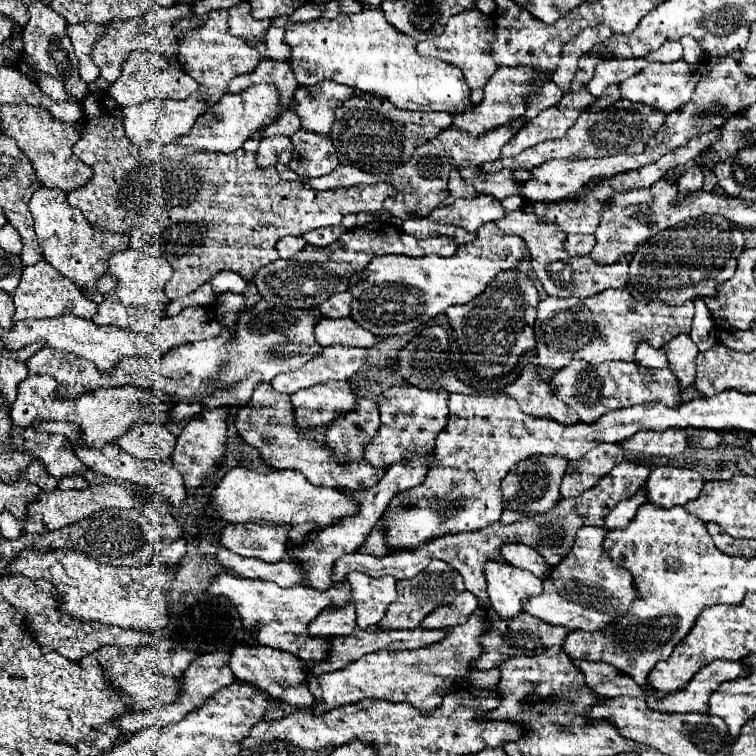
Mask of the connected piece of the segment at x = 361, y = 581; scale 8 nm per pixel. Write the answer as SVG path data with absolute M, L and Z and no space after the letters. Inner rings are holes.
M353 572L347 576L353 588L353 604L357 612L357 626L371 628L381 622L381 614L385 614L387 606L395 602L395 578L369 578L361 572Z

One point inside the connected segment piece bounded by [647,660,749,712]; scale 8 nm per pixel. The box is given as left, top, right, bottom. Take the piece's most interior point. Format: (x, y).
(695, 698)

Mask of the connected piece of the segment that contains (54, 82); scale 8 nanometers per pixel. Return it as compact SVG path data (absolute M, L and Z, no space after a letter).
M39 74L37 76L37 86L41 88L41 92L53 100L69 100L69 96L65 94L65 86L61 80L51 78L47 74Z

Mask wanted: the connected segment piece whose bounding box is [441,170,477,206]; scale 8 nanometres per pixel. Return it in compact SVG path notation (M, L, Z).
M453 170L453 172L449 174L447 192L449 192L449 196L445 198L445 202L443 202L441 206L451 204L455 198L463 198L463 196L465 196L465 198L475 198L475 194L477 194L477 190L475 190L475 188L471 188L471 186L461 178L459 170Z

